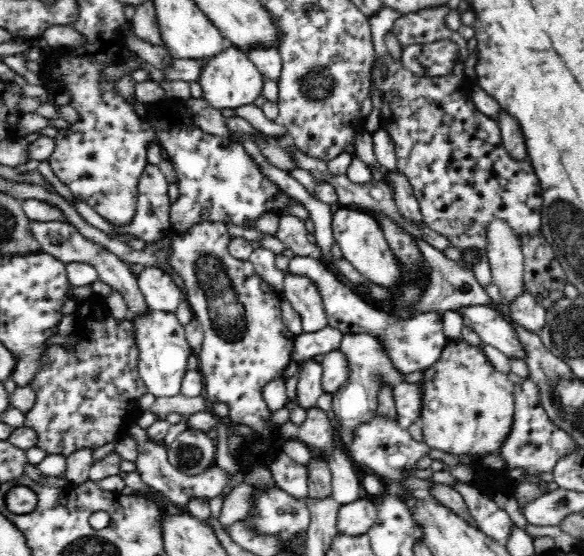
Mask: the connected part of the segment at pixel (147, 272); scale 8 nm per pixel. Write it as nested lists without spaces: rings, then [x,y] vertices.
[[[144,267],[137,280],[150,310],[176,313],[180,305],[180,288],[172,276],[159,267]]]

